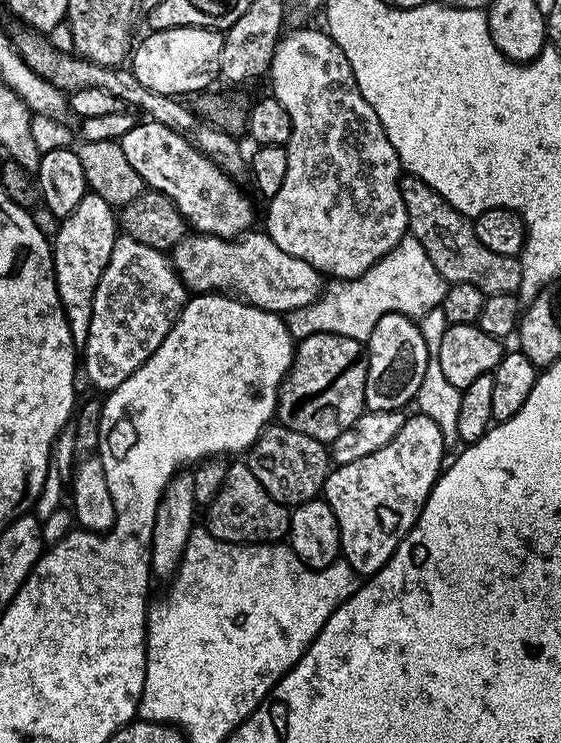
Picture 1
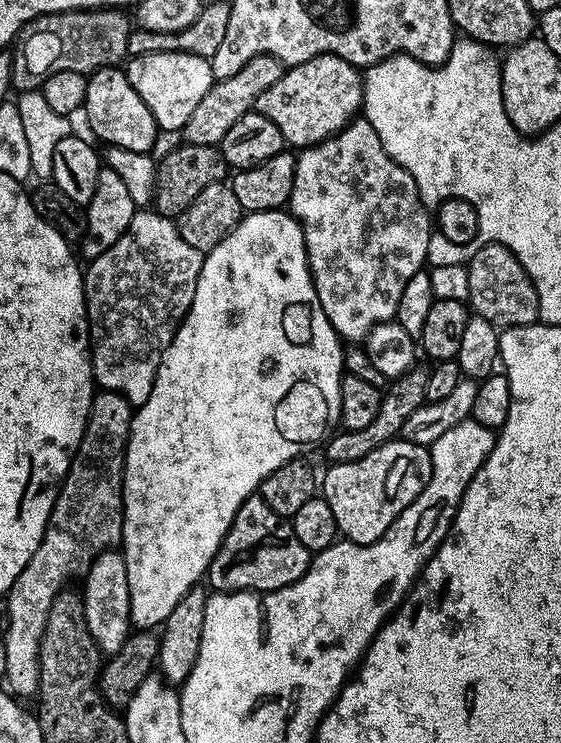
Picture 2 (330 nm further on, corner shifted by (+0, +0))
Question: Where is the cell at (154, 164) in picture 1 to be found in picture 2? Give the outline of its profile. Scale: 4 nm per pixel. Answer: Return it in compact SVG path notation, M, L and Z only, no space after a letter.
M123 67L102 68L88 76L82 116L88 119L93 134L105 140L105 145L143 153L153 151L158 135L154 114L150 114L146 102L138 98L138 90L130 86L127 71Z

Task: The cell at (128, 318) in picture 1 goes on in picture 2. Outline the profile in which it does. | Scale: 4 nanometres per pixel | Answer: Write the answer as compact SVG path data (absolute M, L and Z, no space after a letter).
M138 210L130 226L96 260L87 265L84 277L84 305L88 307L88 342L92 362L92 379L105 392L122 394L139 406L150 398L162 354L170 346L188 307L194 302L194 290L204 265L205 253L182 240L169 217L155 210Z

